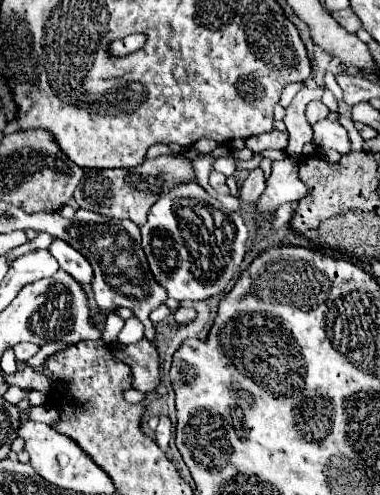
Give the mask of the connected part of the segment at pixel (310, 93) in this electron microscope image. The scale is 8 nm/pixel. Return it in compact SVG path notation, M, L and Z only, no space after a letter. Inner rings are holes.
M304 87L300 93L296 93L296 97L292 99L292 103L288 105L286 109L286 117L284 117L284 125L288 129L288 147L286 147L286 153L292 157L292 159L298 159L302 155L302 149L304 149L304 143L308 143L312 137L310 137L310 125L304 117L304 109L306 109L306 103L314 101L314 99L320 99L322 97L322 87Z

